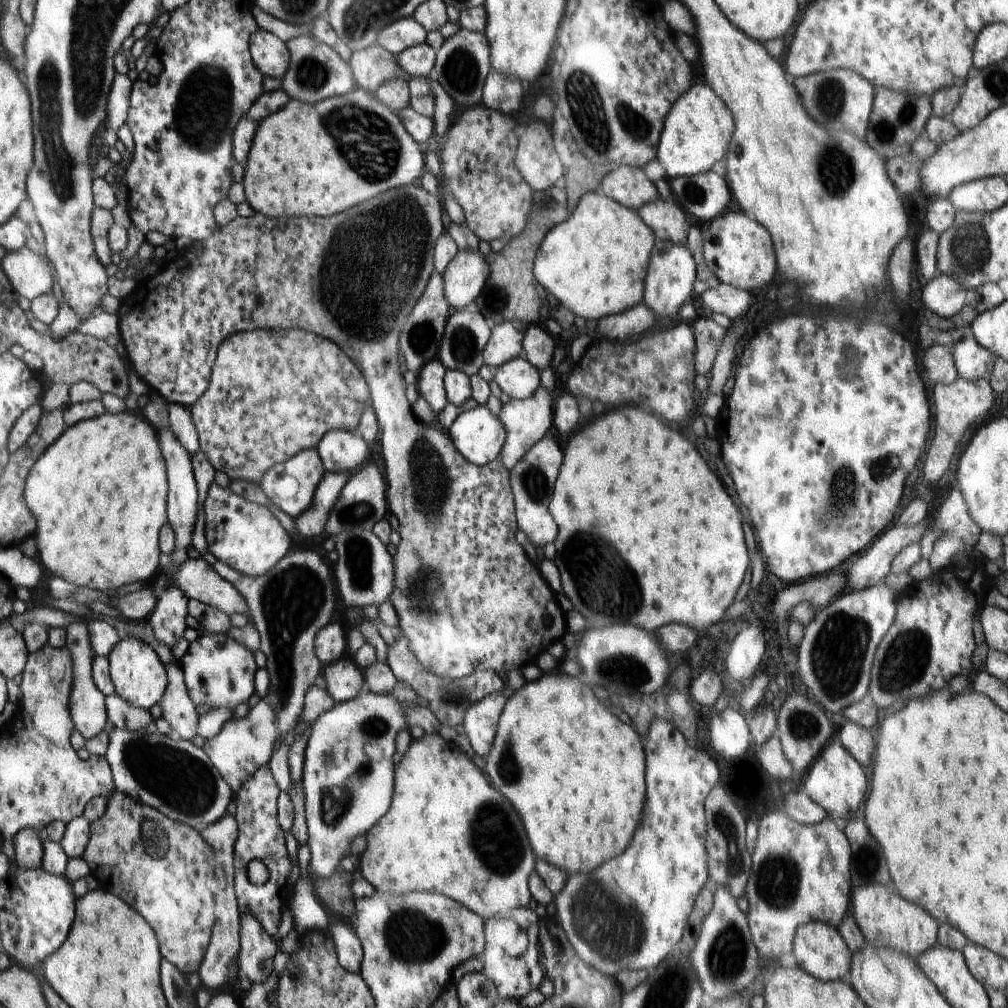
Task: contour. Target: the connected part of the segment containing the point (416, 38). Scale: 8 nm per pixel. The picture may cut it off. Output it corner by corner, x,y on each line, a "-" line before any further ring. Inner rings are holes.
410,17
386,27
381,32
377,44
398,55
408,48
425,43
427,35
428,31

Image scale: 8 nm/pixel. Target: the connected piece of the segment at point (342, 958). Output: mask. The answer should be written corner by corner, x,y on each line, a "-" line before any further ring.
338,919
336,924
329,925
328,931
336,942
337,958
342,968
349,972
360,973
363,949
353,926

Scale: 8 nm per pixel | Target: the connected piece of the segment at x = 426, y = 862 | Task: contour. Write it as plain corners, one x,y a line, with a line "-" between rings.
425,733
418,740
412,739
408,750
403,756
399,757
398,796
394,796
394,808
389,809
390,816
386,816
386,820
382,820
382,824
378,824
378,828
373,828
371,831
366,832
366,841
368,842
366,842
366,851
360,856
358,869
362,872
363,879
370,882
377,892
408,894
408,892
424,891
441,893
451,900
460,902
466,908
472,909
474,913
477,913
484,920
500,920
502,916
508,916
510,912
528,906
528,902
530,902
528,876
532,876
532,872
534,872
534,852
532,852
530,842
526,838
524,826
522,826
518,814
514,812
514,808
510,806
510,802
488,784
484,774
458,748
452,748
452,746
450,748
440,748
440,746
436,746
436,740
430,746
431,735
430,733

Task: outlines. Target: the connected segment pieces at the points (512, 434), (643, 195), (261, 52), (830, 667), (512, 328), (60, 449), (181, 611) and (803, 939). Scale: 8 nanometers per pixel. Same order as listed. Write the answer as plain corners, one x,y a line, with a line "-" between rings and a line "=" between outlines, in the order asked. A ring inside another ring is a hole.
540,384
537,392
526,399
512,398
506,404
503,404
503,408
498,414
502,424
506,426
506,433
508,434
508,438
505,440
505,448
500,456
508,470
515,468
529,453
530,448
542,441
542,438
548,432
548,428
552,426
552,400
550,400
550,394
544,388
=
625,164
614,166
601,184
601,191
606,196
636,212
638,208
659,198
656,186
646,178
644,170
640,170
640,167
=
258,30
258,36
254,36
254,65
266,72
266,77
282,78
289,71
292,63
292,54
286,42
276,38
274,34
=
884,581
861,591
842,592
824,608
815,611
815,617
804,626
796,675
806,686
809,698
822,704
834,717
868,694
877,646
894,622
896,596
=
510,322
492,327
491,336
483,351
483,360
488,367
502,367
502,364
523,356
523,328
=
105,411
100,416
70,424
70,428
66,428
66,433
50,447
50,452
46,452
46,456
42,456
42,460
38,460
38,468
34,468
34,472
30,472
29,478
25,482
25,500
30,508
34,508
34,516
38,516
36,546
38,546
40,558
37,560
39,563
42,562
42,566
46,570
50,570
54,576
64,578
66,582
76,584
76,586
102,590
102,592
117,591
118,588
126,587
126,584
144,582
154,576
154,572
158,570
158,558
160,558
158,532
166,524
166,494
169,494
169,482
166,482
168,468
164,468
164,460
162,460
164,454
160,454
159,439
156,438
152,424
146,424
142,418
132,416
130,411
118,413
=
169,587
159,597
154,612
148,618
155,640
170,650
185,634
188,602
189,599
180,588
=
820,921
803,924
796,930
793,940
793,952
797,956
797,967
804,969
812,977
822,981
842,981
849,983
848,974
852,971
850,965
850,950
844,938
840,938
836,927

